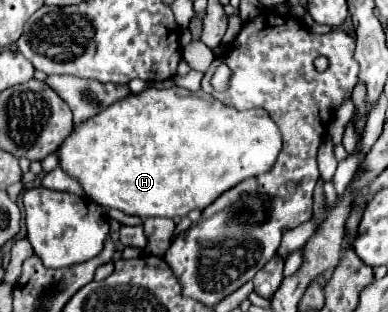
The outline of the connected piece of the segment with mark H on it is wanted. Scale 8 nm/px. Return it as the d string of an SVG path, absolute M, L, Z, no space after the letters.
M149 88L143 90L141 94L129 94L127 98L115 102L113 106L105 108L101 114L95 114L93 118L81 122L75 126L75 130L69 134L69 138L65 138L65 142L59 146L57 156L59 156L59 166L63 168L65 174L69 174L71 178L79 180L85 196L89 196L91 200L95 200L97 204L105 206L105 208L117 208L125 214L133 214L133 216L141 216L141 218L149 218L149 216L165 216L165 218L175 218L175 216L187 216L191 210L199 208L207 208L213 200L217 200L225 190L233 188L237 182L249 178L249 176L259 176L271 170L277 154L281 150L281 134L279 128L273 124L273 120L269 118L269 114L265 110L245 110L239 112L231 106L221 104L219 100L215 100L213 96L199 90L190 92L183 88Z

